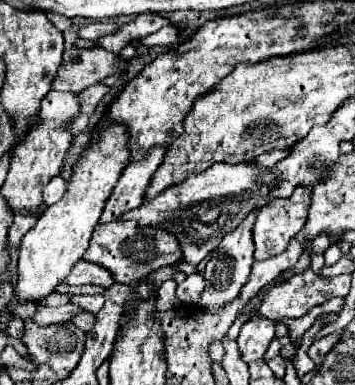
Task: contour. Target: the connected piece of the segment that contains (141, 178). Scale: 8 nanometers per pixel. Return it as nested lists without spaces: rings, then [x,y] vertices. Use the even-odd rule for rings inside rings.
[[[157,145],[141,161],[129,163],[125,167],[111,197],[107,199],[107,205],[103,209],[99,223],[117,221],[125,211],[131,211],[143,203],[145,189],[153,173],[157,171],[157,167],[161,165],[165,153],[167,153],[167,145]]]

